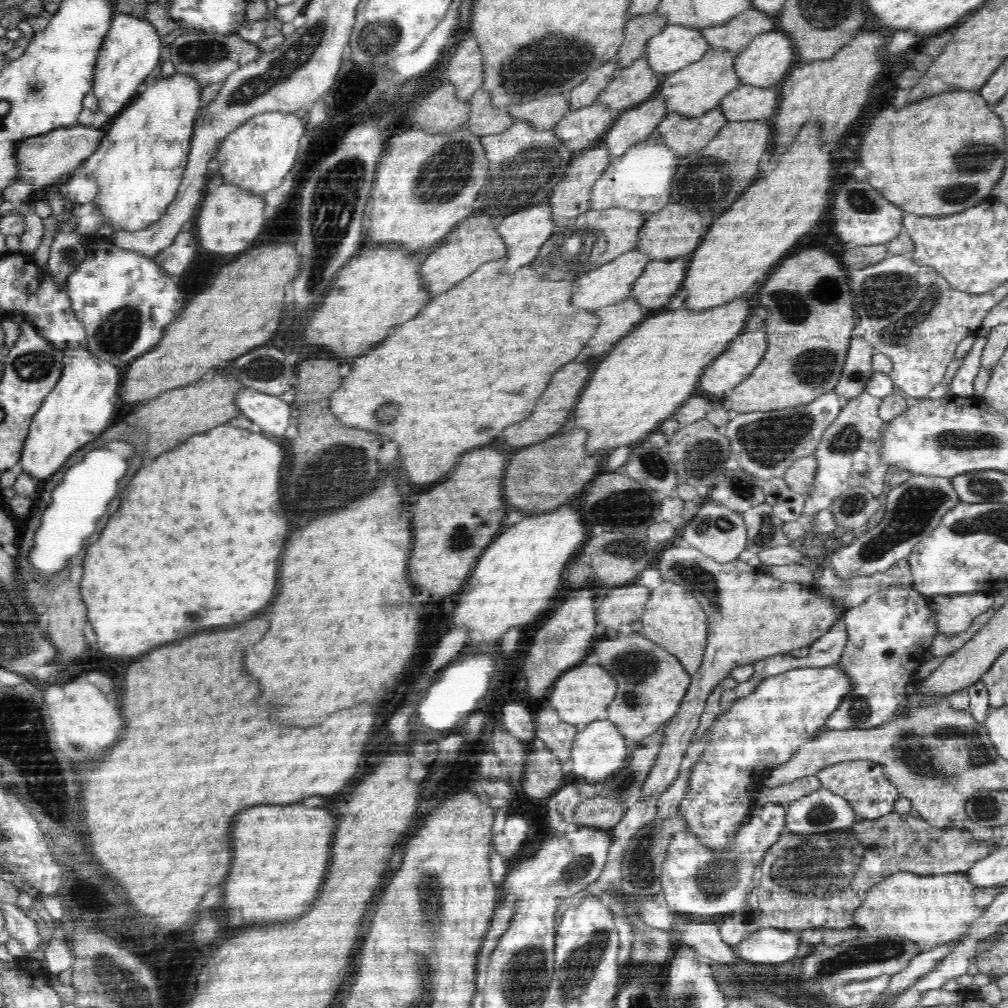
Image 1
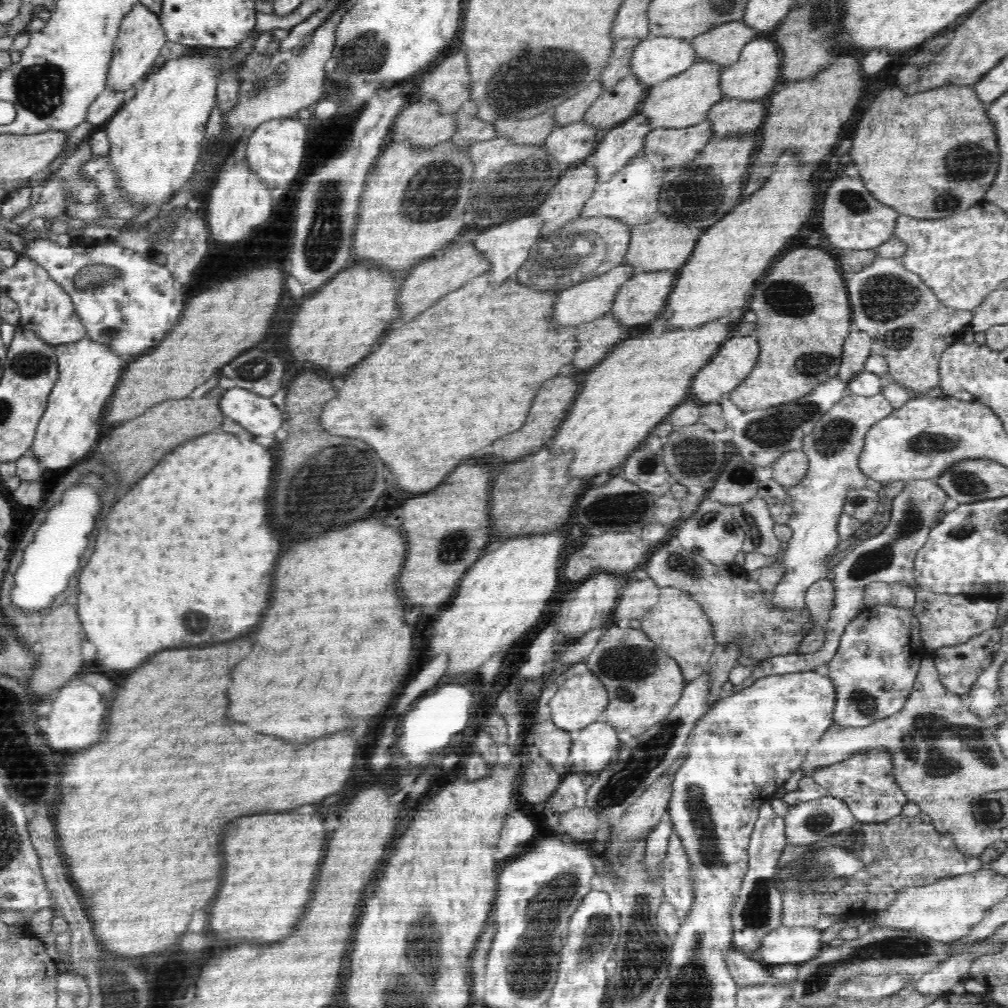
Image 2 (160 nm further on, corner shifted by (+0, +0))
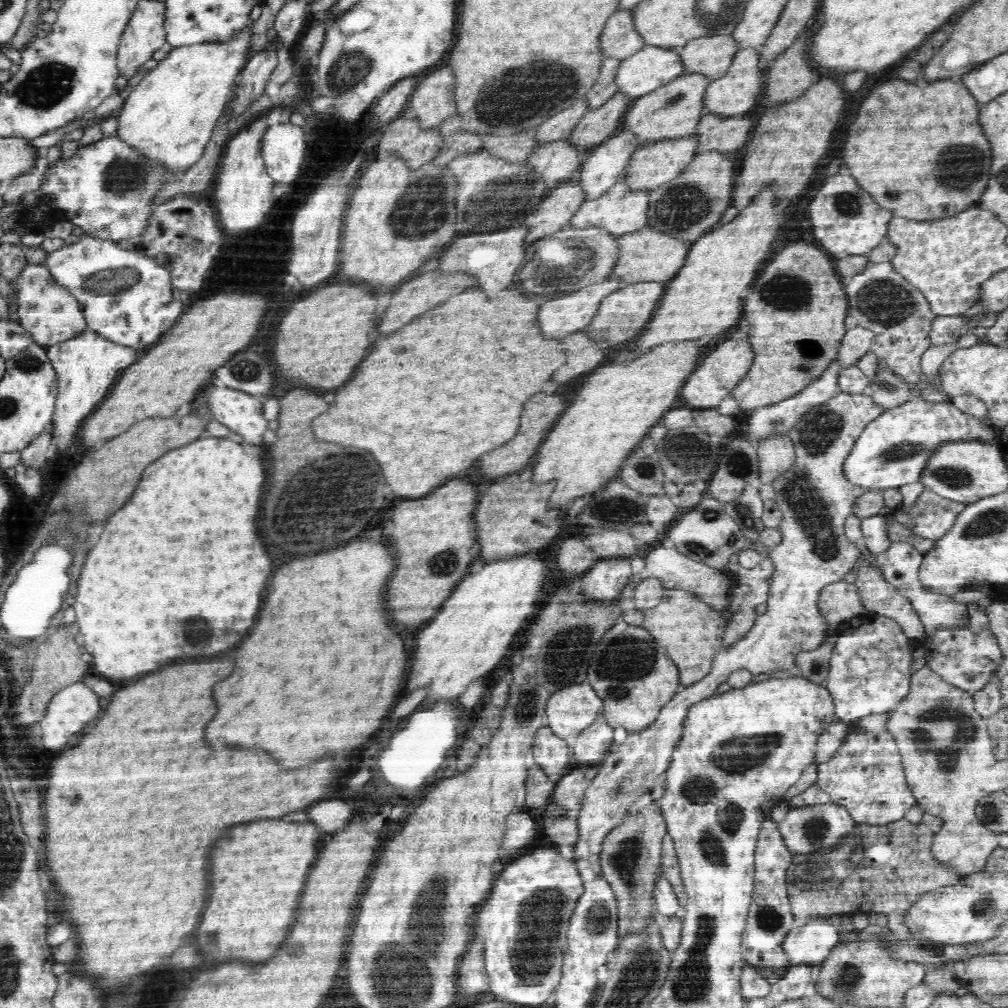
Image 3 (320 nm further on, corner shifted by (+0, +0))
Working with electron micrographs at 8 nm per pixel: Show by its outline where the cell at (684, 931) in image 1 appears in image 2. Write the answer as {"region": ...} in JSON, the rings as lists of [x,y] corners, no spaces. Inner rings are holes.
{"region":[[[736,947],[728,950],[727,966],[731,977],[735,980],[739,988],[756,986],[756,984],[776,985],[780,983],[780,980],[768,974],[768,971],[762,964],[754,961]]]}

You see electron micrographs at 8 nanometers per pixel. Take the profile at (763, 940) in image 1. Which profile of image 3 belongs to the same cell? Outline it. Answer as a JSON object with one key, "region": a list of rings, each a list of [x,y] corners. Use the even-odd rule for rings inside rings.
{"region":[[[822,918],[790,930],[781,947],[792,965],[816,966],[841,943],[840,933],[830,920]]]}

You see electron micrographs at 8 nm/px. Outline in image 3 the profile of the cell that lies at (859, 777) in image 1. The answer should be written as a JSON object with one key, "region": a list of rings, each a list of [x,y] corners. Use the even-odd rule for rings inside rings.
{"region":[[[889,713],[869,714],[856,722],[847,724],[849,733],[843,744],[836,750],[828,762],[818,765],[816,784],[831,796],[834,804],[843,806],[857,824],[885,825],[904,818],[906,812],[916,806],[916,797],[908,787],[903,760],[892,733],[886,729]]]}

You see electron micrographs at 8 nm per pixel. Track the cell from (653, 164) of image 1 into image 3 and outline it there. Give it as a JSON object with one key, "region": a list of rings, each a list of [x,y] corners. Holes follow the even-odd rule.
{"region":[[[624,175],[602,196],[594,200],[584,201],[569,220],[568,225],[574,228],[597,226],[616,238],[646,227],[648,222],[649,192],[647,190],[631,192],[627,185],[627,180],[628,178]]]}

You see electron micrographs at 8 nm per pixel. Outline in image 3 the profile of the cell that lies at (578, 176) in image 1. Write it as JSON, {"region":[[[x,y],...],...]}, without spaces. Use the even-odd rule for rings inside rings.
{"region":[[[576,178],[564,180],[549,190],[524,222],[528,234],[524,237],[523,248],[527,249],[536,240],[550,237],[568,226],[569,220],[584,201],[582,187]]]}

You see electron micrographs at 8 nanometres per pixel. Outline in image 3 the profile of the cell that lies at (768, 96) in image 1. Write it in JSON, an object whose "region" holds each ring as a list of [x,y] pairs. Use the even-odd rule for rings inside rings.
{"region":[[[704,112],[695,130],[699,140],[696,154],[710,152],[710,150],[717,150],[722,154],[737,152],[740,147],[743,147],[749,141],[753,126],[750,113],[743,113],[738,116],[716,116],[715,114]]]}

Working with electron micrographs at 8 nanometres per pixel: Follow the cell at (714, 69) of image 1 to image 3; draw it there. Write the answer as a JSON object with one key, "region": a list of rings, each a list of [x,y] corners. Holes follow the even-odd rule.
{"region":[[[697,72],[678,76],[656,91],[633,100],[623,116],[620,129],[635,134],[639,148],[658,140],[672,140],[672,138],[684,138],[695,134],[696,125],[704,114],[704,93],[711,82],[712,80],[707,76]]]}

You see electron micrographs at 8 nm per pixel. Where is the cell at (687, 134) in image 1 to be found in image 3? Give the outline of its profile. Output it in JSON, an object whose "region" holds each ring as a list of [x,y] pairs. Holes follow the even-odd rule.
{"region":[[[690,134],[690,136],[684,136],[684,138],[658,140],[636,149],[625,168],[624,175],[628,178],[629,190],[631,192],[638,192],[638,190],[650,192],[660,185],[674,180],[697,155],[698,141],[696,134]]]}

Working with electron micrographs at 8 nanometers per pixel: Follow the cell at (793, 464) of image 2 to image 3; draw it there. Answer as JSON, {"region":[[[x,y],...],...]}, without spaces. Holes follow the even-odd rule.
{"region":[[[772,436],[764,438],[755,446],[759,461],[759,477],[762,484],[771,484],[796,459],[794,444],[790,437]]]}

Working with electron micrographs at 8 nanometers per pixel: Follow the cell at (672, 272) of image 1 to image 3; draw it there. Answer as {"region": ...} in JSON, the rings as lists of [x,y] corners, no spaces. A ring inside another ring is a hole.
{"region":[[[636,282],[636,284],[624,284],[620,289],[602,299],[594,318],[588,326],[585,326],[585,333],[594,342],[604,345],[610,349],[614,344],[626,342],[638,332],[642,332],[647,322],[652,318],[664,291],[666,283],[664,282]]]}

